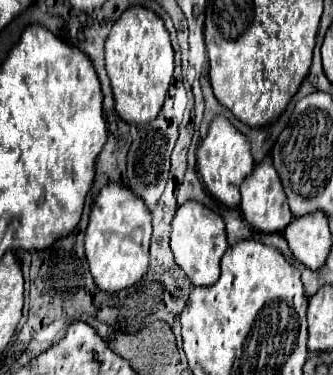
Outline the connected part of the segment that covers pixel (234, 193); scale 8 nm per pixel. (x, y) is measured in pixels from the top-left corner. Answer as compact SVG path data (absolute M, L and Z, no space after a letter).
M217 116L211 126L209 134L197 148L197 172L205 184L205 188L215 196L219 202L223 202L227 208L237 208L241 204L241 182L253 172L253 156L251 146L247 138L223 116Z

